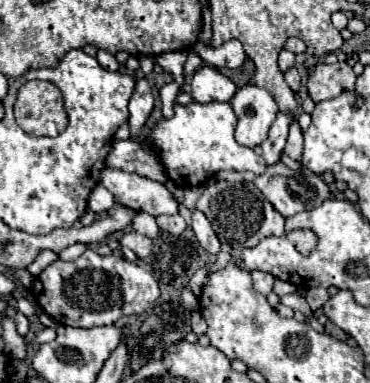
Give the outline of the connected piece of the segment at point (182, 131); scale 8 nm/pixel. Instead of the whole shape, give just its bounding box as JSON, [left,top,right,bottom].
[148,103,264,187]

